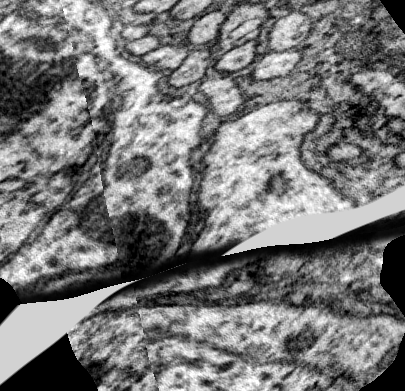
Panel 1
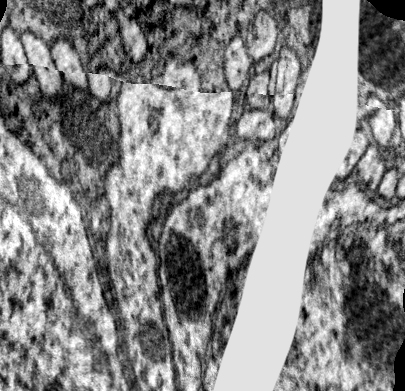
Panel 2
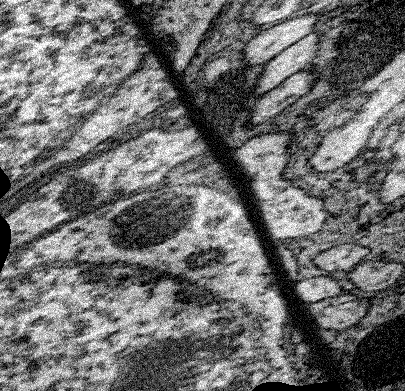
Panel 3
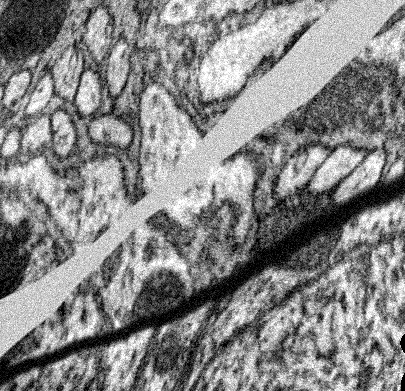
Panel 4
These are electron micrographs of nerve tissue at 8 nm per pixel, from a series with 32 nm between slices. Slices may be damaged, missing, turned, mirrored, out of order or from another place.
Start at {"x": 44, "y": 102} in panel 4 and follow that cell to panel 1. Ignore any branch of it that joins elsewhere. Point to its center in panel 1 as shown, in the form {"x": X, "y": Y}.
{"x": 206, "y": 28}

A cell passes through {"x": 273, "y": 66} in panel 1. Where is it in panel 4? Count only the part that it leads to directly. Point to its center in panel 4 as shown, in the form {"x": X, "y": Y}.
{"x": 118, "y": 64}

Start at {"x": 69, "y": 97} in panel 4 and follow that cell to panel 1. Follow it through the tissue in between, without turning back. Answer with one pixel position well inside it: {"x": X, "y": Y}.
{"x": 243, "y": 23}

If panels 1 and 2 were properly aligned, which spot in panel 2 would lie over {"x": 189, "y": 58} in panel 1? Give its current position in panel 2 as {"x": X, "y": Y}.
{"x": 363, "y": 147}

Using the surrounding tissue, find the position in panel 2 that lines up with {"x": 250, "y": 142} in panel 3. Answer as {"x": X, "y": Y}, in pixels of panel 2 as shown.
{"x": 124, "y": 115}

